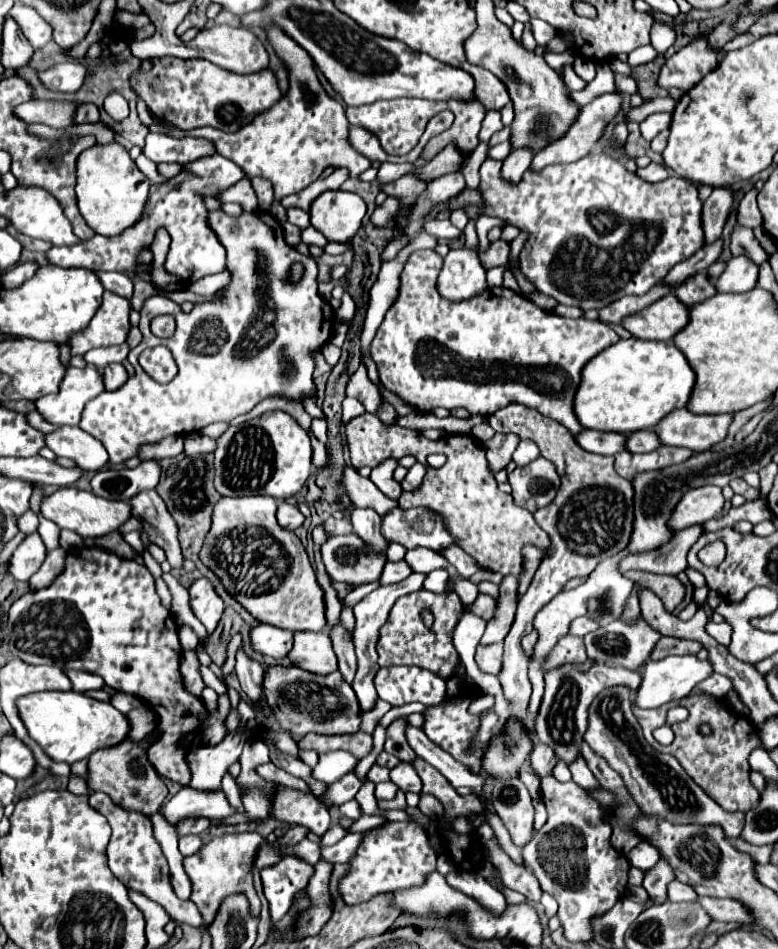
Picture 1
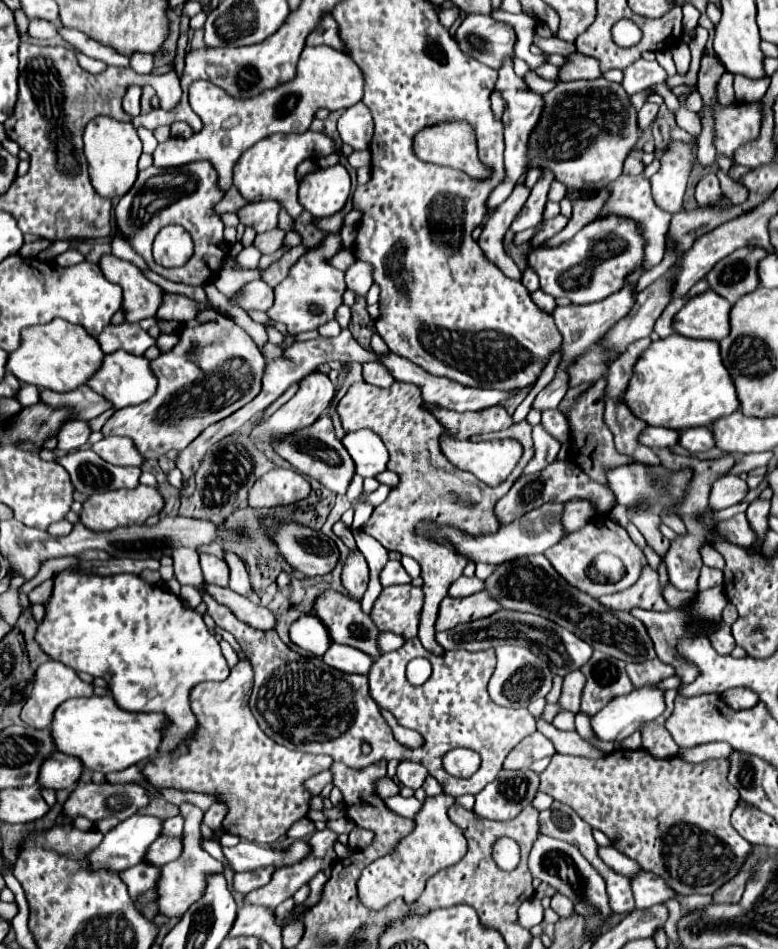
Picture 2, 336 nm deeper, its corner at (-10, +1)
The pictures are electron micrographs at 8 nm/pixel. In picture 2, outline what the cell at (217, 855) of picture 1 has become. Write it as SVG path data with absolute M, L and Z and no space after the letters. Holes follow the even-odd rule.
M183 802L179 808L181 814L185 816L185 850L181 858L161 868L161 882L157 882L157 890L161 890L161 902L157 904L161 914L165 916L183 916L189 910L189 906L195 904L201 898L201 894L205 894L207 878L213 874L221 874L225 868L221 862L211 858L205 850L199 850L199 816L203 816L203 810L191 802Z

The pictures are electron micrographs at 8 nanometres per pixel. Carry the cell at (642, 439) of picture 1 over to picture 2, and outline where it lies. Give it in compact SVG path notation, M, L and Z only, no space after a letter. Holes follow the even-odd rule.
M697 426L693 430L681 430L679 432L679 446L689 450L691 454L697 454L697 452L711 450L715 446L715 442L713 442L713 434L709 428Z

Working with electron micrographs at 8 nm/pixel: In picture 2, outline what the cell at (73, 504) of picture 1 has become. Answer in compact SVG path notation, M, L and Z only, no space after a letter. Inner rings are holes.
M137 486L133 490L113 490L113 492L99 492L99 494L89 496L83 502L79 520L83 526L89 526L89 530L93 530L93 532L115 530L117 526L143 524L149 516L161 512L161 508L163 508L163 496L159 494L157 488Z

